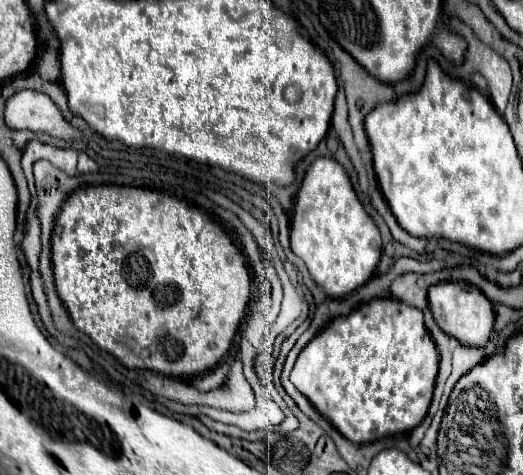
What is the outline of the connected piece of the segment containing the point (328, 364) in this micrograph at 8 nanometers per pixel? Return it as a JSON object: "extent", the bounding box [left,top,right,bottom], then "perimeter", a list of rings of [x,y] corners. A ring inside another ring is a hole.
{"extent":[291,297,439,443],"perimeter":[[[395,297],[373,299],[345,317],[333,319],[299,355],[291,383],[329,419],[351,443],[371,443],[387,435],[415,429],[427,415],[433,399],[439,355],[429,331],[423,325],[423,313]]]}

